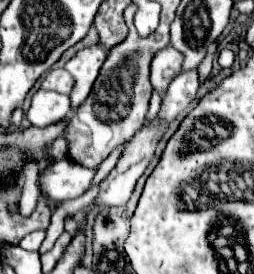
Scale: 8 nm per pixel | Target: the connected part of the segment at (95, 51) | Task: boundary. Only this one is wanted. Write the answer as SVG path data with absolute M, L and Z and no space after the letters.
M94 44L94 46L78 50L74 54L74 58L66 62L64 68L76 80L76 86L74 86L72 94L70 94L70 98L72 98L72 112L86 100L86 96L88 96L88 92L90 92L90 88L92 88L98 72L100 72L106 56L108 56L108 50L102 48L100 44Z

